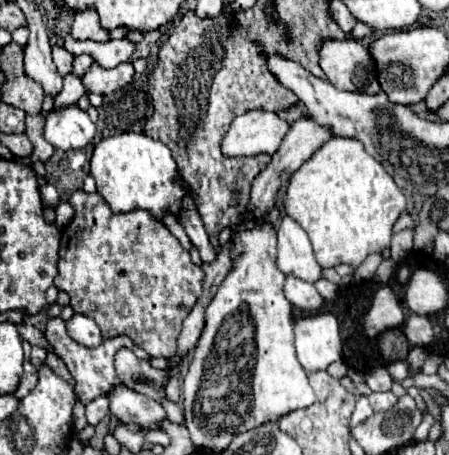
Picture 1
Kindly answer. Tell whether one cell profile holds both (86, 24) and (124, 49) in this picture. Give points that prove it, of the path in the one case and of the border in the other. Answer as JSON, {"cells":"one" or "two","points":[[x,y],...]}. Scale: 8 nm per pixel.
{"cells":"two","points":[[71,35],[72,38],[75,38],[77,41],[95,40],[96,42],[107,42],[109,39]]}

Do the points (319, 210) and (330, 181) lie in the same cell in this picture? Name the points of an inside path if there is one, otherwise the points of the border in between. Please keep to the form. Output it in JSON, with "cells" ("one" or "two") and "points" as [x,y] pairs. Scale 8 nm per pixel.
{"cells":"one","points":[[323,196]]}

